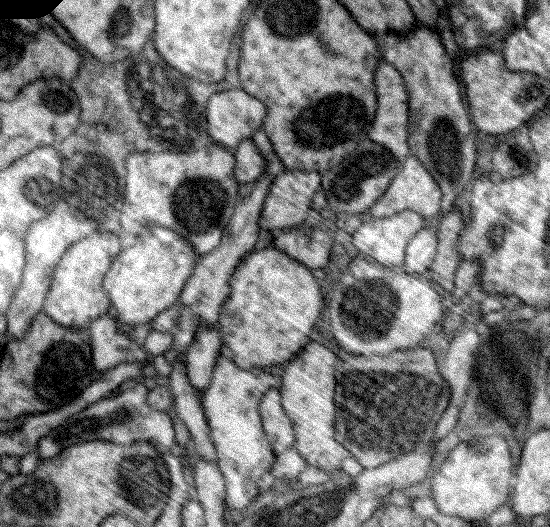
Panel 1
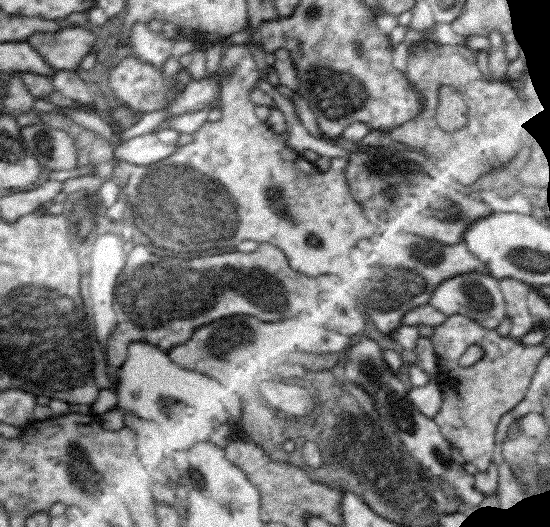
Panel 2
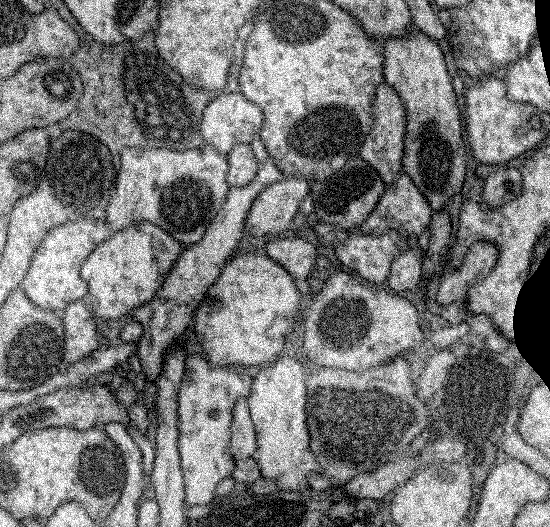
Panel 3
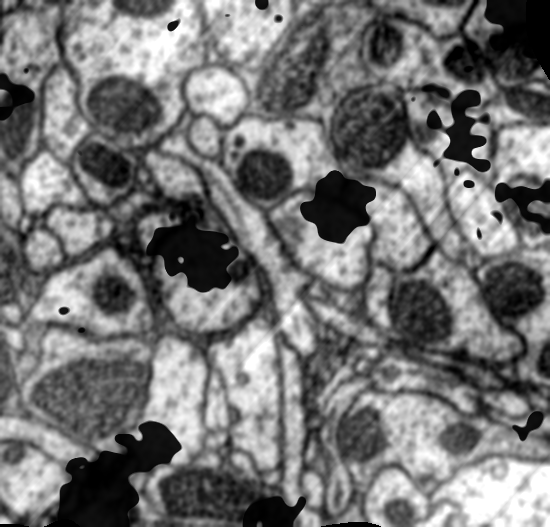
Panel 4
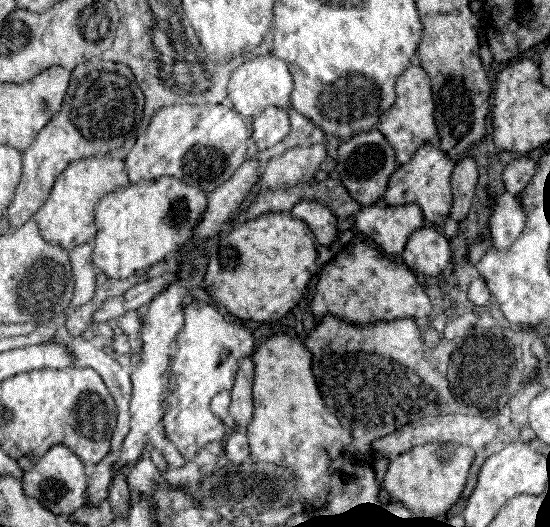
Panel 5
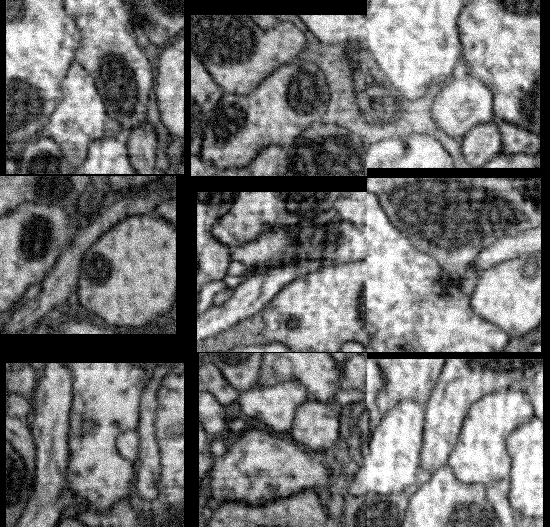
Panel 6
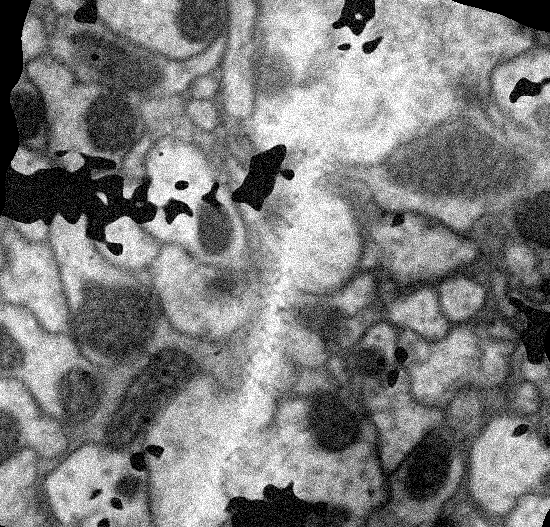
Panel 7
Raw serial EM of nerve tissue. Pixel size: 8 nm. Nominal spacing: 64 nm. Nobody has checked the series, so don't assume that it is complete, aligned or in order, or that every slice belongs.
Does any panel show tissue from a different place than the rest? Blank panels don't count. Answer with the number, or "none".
2

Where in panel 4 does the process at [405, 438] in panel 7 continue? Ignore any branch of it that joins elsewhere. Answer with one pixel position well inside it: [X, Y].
[63, 130]

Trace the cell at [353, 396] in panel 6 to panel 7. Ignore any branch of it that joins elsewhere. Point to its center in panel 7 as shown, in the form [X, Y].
[503, 330]

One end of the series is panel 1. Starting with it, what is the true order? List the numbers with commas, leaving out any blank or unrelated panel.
1, 3, 4, 5, 6, 7

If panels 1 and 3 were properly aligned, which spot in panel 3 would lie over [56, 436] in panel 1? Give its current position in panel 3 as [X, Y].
[20, 419]

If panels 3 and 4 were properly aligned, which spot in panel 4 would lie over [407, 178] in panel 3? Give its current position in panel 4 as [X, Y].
[44, 154]

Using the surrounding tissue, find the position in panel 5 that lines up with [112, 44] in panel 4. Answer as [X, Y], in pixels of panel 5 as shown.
[363, 38]

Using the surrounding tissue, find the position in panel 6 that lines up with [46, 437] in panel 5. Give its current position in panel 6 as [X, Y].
[336, 338]

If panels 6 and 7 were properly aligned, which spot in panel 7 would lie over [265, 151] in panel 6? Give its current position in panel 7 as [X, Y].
[46, 325]

